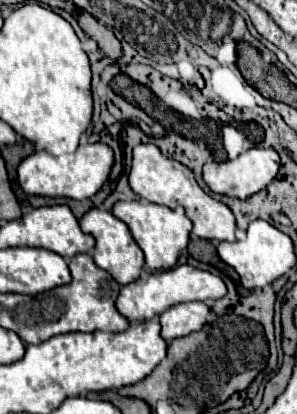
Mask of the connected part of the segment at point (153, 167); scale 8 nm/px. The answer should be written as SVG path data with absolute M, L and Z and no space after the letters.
M139 144L133 148L133 166L129 174L129 184L135 194L145 198L147 202L167 206L175 210L175 206L183 206L185 214L193 222L193 234L203 238L203 240L219 240L219 242L235 242L235 216L229 206L223 202L211 198L209 194L203 192L203 188L197 184L195 174L175 162L165 158L157 146L153 144Z

